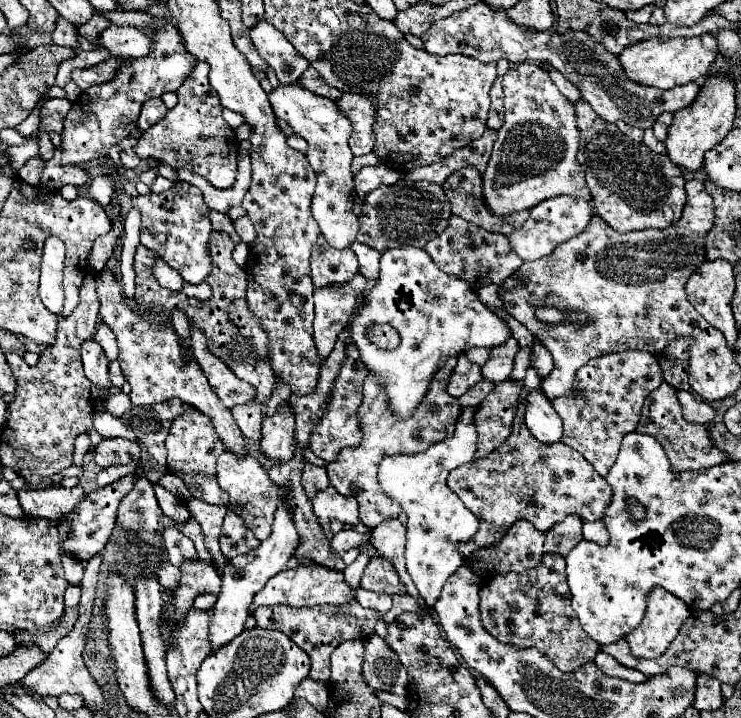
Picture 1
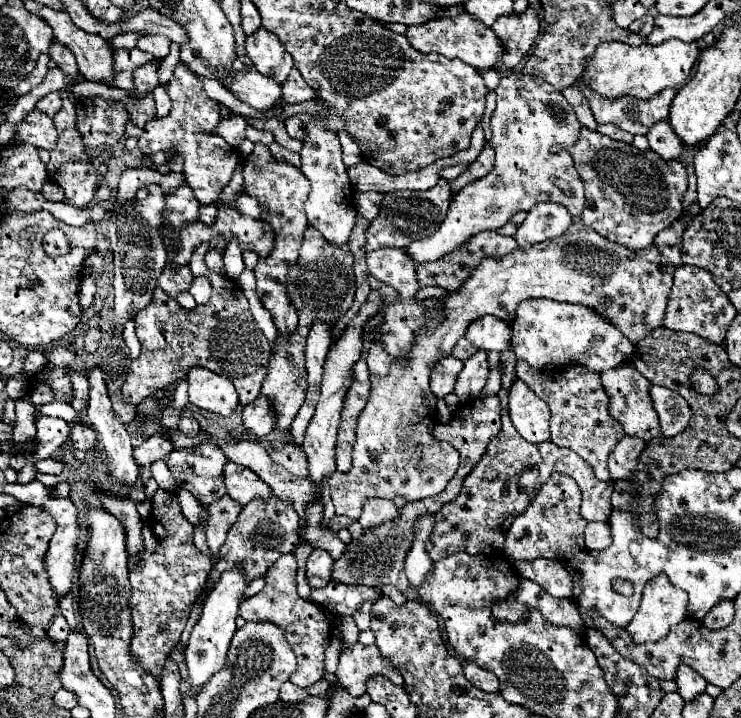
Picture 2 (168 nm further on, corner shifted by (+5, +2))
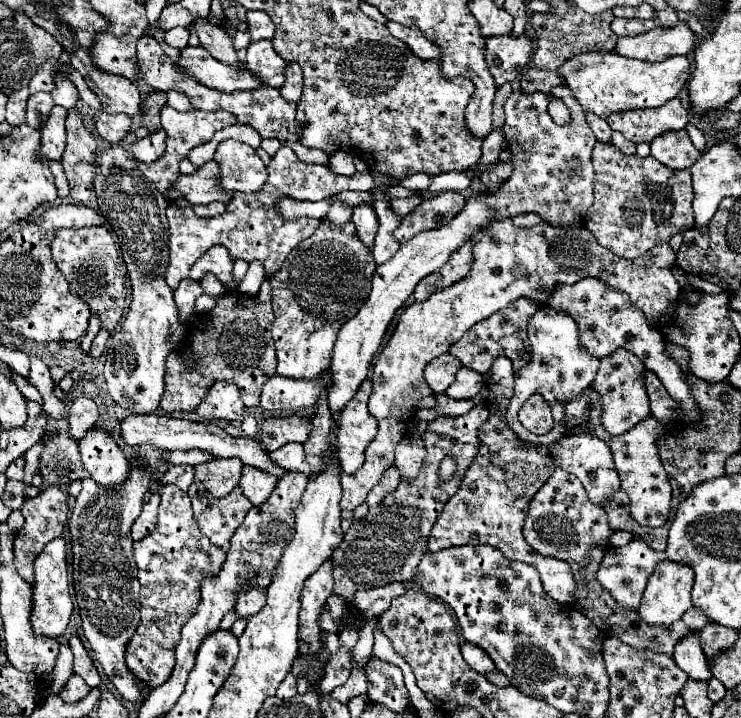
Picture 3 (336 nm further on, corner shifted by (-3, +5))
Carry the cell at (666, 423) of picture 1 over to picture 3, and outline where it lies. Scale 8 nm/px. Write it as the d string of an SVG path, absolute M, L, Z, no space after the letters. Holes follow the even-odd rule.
M624 348L602 358L598 376L594 378L592 386L602 394L602 424L610 434L614 436L624 434L626 430L636 426L640 420L652 416L650 398L646 394L646 384L644 384L644 372L646 372L646 366L632 352Z

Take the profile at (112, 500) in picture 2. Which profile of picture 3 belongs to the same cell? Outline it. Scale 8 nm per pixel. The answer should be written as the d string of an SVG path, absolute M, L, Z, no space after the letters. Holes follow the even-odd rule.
M90 430L80 440L84 468L100 486L118 486L128 480L130 466L124 452L104 430Z

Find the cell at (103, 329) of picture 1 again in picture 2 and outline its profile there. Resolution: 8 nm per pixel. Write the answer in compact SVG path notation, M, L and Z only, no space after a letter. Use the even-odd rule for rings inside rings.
M88 329L86 331L86 341L84 341L84 349L86 349L86 353L94 353L96 349L98 349L98 345L100 345L100 331L98 329Z

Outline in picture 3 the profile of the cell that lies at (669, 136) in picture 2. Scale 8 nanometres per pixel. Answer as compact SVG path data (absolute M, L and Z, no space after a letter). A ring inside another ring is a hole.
M672 130L668 134L656 136L652 142L652 156L672 170L690 168L700 152L692 146L686 130Z

